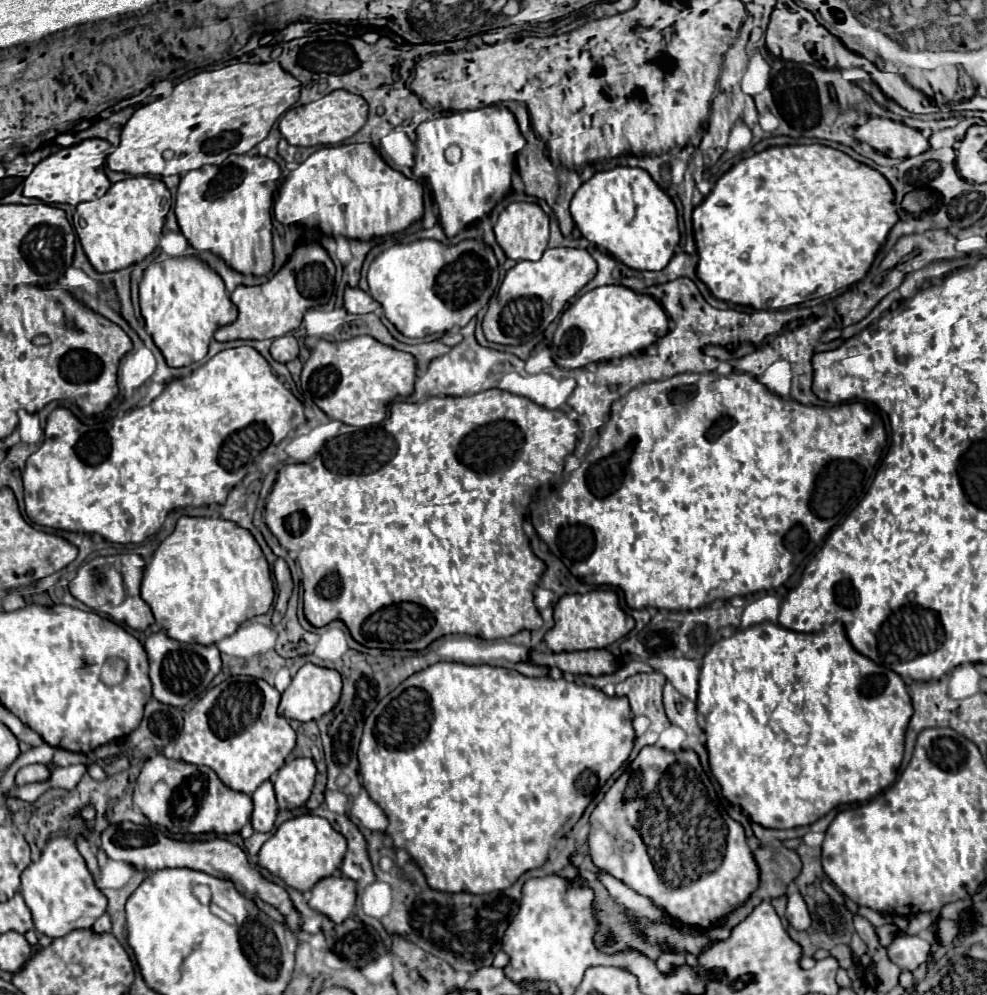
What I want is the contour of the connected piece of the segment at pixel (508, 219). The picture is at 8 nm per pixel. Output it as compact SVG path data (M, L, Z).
M529 202L509 204L495 224L495 236L507 258L539 260L549 242L549 216Z

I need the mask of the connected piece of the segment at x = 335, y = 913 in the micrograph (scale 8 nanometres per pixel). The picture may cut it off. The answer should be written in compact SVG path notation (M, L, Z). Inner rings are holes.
M329 876L315 884L311 890L309 906L319 914L331 918L335 924L341 924L353 914L355 900L357 888L353 880L345 876Z

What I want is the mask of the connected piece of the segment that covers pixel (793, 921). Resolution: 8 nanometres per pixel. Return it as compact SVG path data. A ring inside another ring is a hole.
M797 890L789 892L785 916L787 916L789 924L795 930L807 930L809 924L811 924L811 918L809 918L809 912L807 912L807 904L805 904L805 900L801 898L801 894Z

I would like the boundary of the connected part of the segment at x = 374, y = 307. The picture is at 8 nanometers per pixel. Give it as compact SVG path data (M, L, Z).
M347 288L345 290L345 310L349 314L369 314L369 312L379 312L381 304L373 300L367 292L361 288Z

